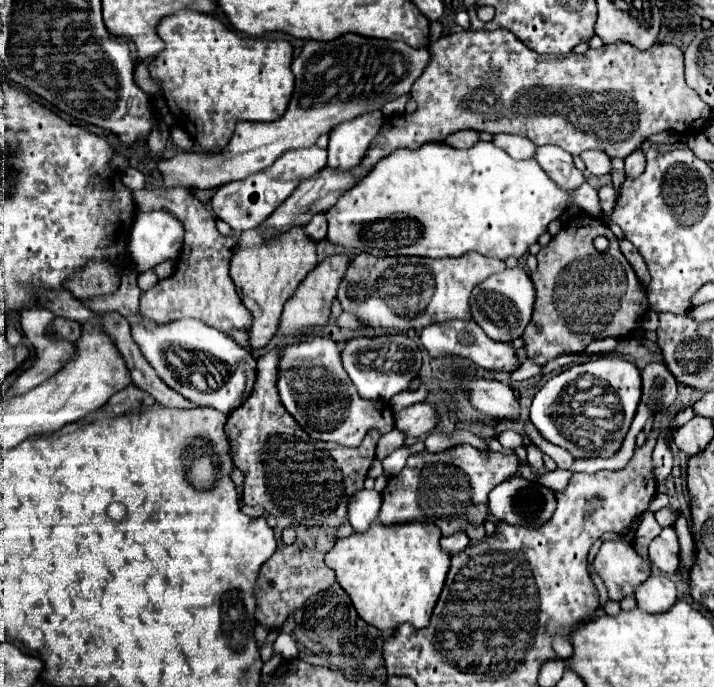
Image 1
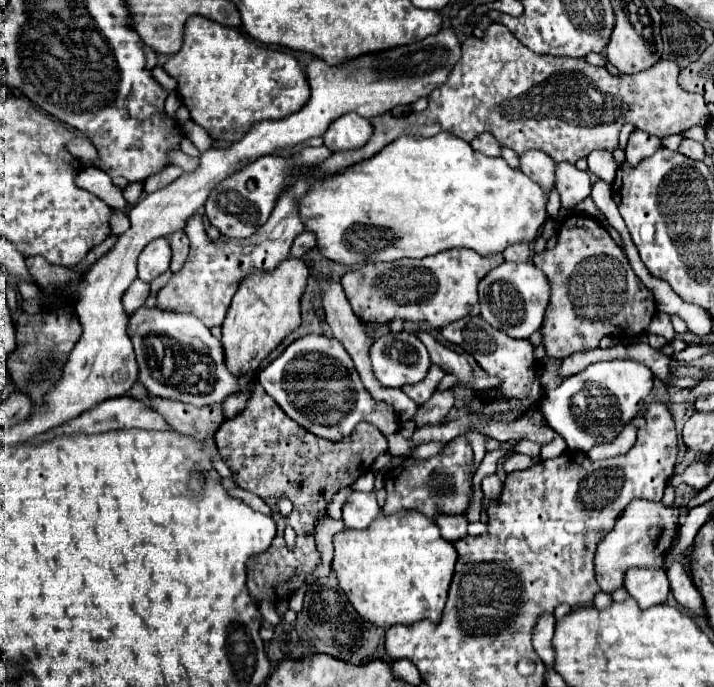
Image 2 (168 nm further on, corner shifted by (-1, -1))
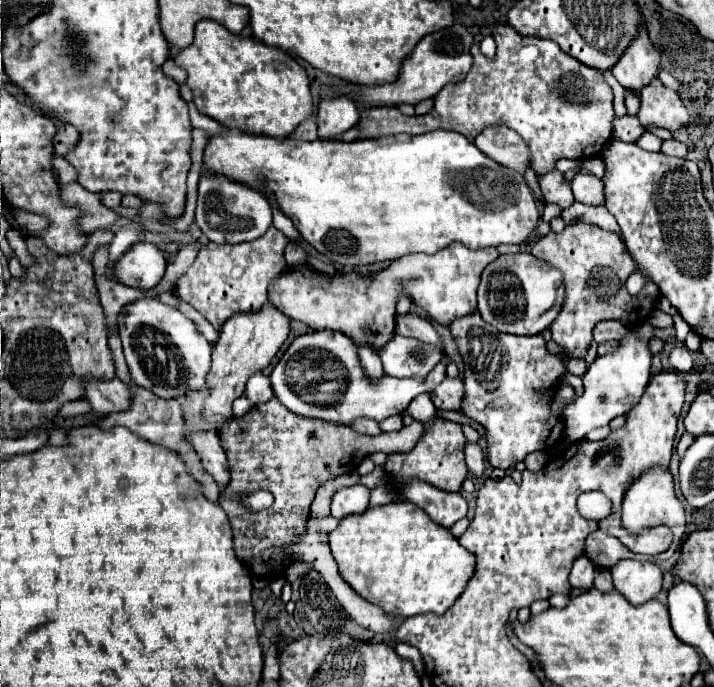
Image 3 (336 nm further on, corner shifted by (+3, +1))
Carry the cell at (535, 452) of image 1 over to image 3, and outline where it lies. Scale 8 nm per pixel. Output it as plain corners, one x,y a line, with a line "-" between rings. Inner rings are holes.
472,311
472,315
452,321
450,331
464,359
466,397
462,401
462,413
486,429
486,435
488,435
486,437
486,443
488,443
486,459
492,467
506,471
508,467
524,461
526,455
534,451
546,451
554,443
564,439
564,421
562,417
556,417
550,413
550,405
554,401
558,381
566,373
566,365
560,355
548,353
546,341
542,335
518,337
518,335
500,333
492,325
484,323
478,311

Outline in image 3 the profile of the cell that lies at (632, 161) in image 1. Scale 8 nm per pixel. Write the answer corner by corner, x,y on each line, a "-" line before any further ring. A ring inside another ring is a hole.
634,115
616,117
616,119
612,121
612,125
614,125
612,135
614,135
616,139
620,139
620,141
626,141
626,143
638,141
638,137
644,133
638,117
634,117

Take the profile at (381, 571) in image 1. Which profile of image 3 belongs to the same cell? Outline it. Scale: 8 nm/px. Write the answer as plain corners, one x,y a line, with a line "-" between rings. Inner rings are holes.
394,501
382,507
366,509
360,515
344,517
336,531
330,533
330,549
338,563
340,575
358,595
370,603
378,603
386,613
400,617
412,617
430,611
442,615
460,597
466,583
472,579
476,565
476,557
464,549
446,527
432,523
432,519
428,519
420,507
408,501

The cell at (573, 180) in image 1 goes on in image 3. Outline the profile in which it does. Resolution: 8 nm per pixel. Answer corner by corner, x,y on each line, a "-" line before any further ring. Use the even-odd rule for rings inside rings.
578,173
572,179
572,193
574,199
584,205
604,205
604,183
596,175
582,175

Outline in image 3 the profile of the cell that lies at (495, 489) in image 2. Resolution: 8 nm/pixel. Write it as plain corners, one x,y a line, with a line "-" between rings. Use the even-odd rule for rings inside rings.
466,441
464,455
466,455
466,465
468,465
470,473
482,475
482,471
484,471
484,451
480,449
480,445

